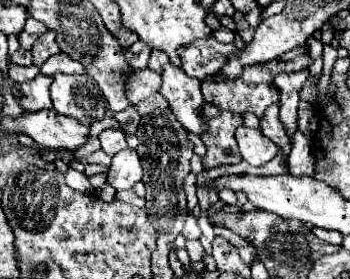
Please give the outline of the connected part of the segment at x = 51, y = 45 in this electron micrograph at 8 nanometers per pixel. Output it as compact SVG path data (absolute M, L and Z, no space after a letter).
M45 31L45 33L35 41L31 53L33 53L33 65L37 65L37 67L41 67L51 55L59 53L59 45L55 43L53 31Z

